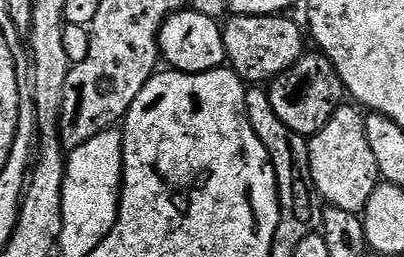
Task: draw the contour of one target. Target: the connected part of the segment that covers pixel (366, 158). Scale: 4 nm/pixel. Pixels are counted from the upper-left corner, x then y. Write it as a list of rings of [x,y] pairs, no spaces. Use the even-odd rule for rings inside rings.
[[[342,104],[333,113],[333,118],[308,138],[308,172],[313,177],[313,188],[317,190],[320,200],[358,215],[364,214],[381,177],[375,151],[371,151],[371,143],[367,139],[365,118],[366,114],[356,104]]]

